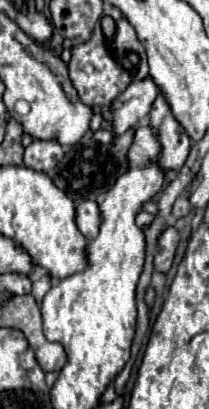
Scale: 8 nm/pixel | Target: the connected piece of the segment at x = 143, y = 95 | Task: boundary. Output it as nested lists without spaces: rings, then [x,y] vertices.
[[[148,78],[132,82],[120,96],[112,100],[110,106],[102,106],[102,118],[110,124],[112,136],[118,138],[132,126],[146,120],[156,96],[156,84],[152,84],[152,78]]]

